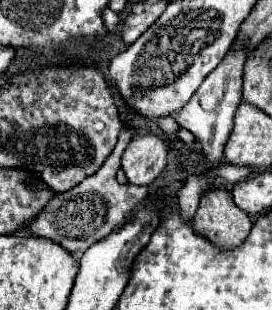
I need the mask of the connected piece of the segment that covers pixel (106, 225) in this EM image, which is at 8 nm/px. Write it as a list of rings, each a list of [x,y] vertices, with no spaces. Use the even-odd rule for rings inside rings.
[[[123,126],[117,146],[113,154],[105,160],[105,164],[89,178],[85,178],[81,184],[73,186],[71,190],[63,194],[55,194],[53,200],[47,202],[47,206],[27,224],[27,230],[33,236],[49,238],[55,244],[63,246],[67,252],[71,252],[73,258],[79,258],[91,244],[103,240],[109,236],[115,228],[115,224],[125,222],[125,216],[134,210],[139,204],[143,203],[148,196],[149,188],[147,186],[133,186],[133,184],[119,184],[117,182],[117,170],[119,170],[119,154],[123,154],[125,146],[133,138],[133,132]],[[119,184],[119,186],[115,186]],[[119,216],[119,218],[115,218]],[[119,220],[119,222],[115,222]]]

